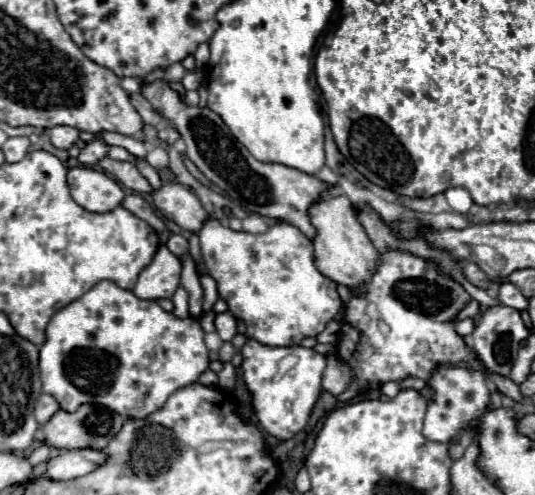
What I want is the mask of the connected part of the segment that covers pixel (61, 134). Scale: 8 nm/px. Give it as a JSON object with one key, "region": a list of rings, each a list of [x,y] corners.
{"region":[[[52,127],[52,129],[48,129],[48,135],[56,149],[70,149],[72,145],[76,145],[76,141],[80,137],[78,129],[74,129],[74,127]]]}

